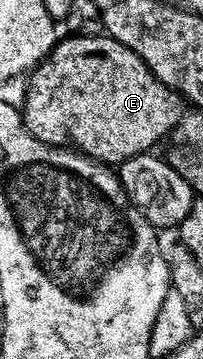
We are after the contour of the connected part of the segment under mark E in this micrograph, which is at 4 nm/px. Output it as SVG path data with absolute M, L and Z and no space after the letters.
M72 35L60 38L46 59L31 72L27 81L27 95L23 98L21 114L23 126L37 141L50 147L74 149L81 155L104 165L118 165L152 150L154 143L168 138L185 114L182 95L170 91L121 41L110 35Z

